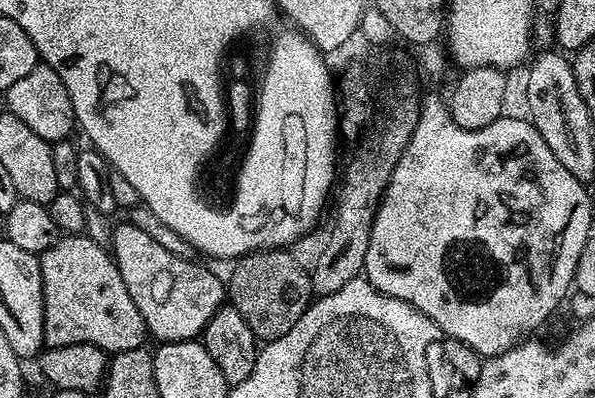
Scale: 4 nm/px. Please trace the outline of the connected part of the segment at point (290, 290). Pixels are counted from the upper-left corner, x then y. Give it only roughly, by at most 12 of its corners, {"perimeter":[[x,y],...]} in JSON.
{"perimeter":[[288,248],[231,263],[226,298],[267,344],[314,301]]}

